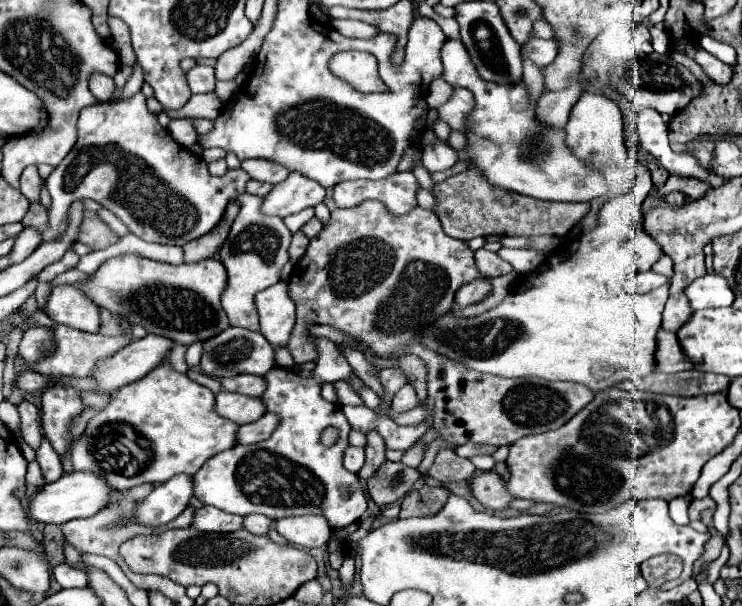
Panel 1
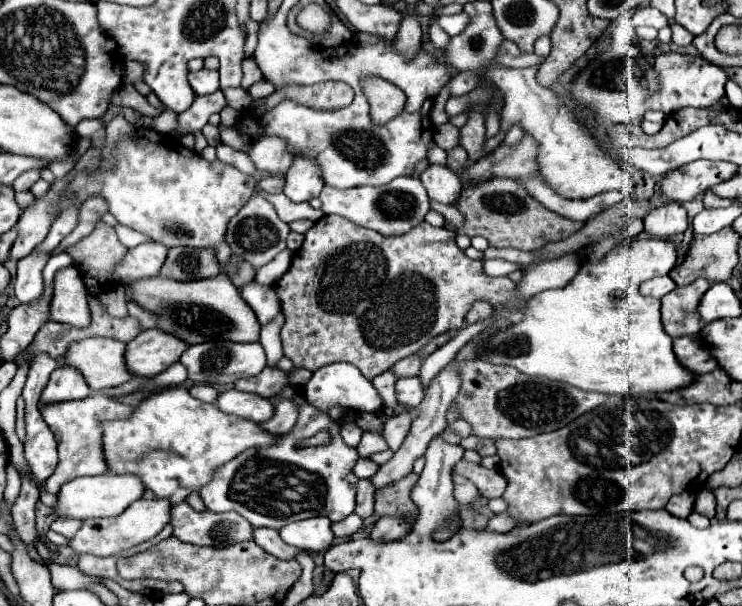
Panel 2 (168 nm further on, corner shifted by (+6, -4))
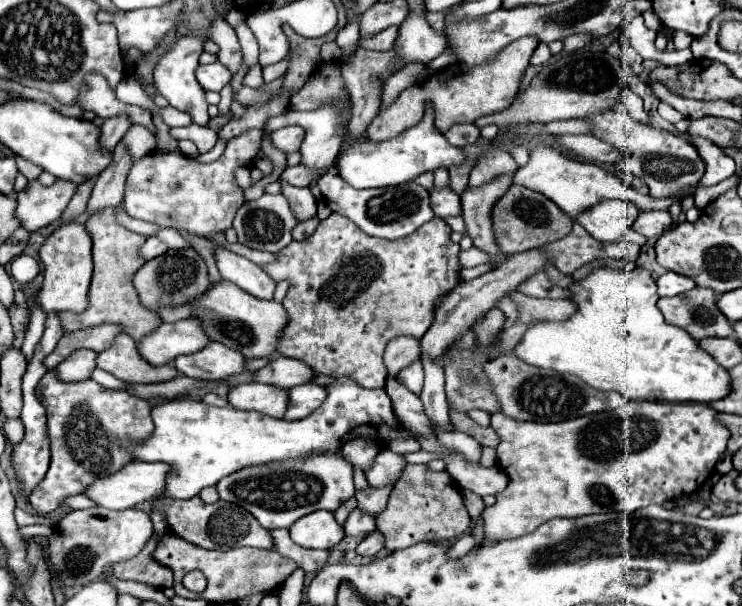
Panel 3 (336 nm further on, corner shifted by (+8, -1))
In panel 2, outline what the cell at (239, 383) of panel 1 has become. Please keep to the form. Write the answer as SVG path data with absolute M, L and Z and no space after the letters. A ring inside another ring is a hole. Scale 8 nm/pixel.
M266 367L256 377L236 381L234 387L238 387L240 391L258 393L262 397L272 399L272 397L278 397L282 393L282 389L288 387L288 385L290 385L290 373L288 371L280 371L276 367Z

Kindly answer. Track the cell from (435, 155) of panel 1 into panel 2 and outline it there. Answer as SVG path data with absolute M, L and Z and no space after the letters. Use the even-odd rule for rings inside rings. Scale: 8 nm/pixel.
M430 165L420 175L420 181L426 187L428 197L432 201L438 201L444 205L454 205L462 191L462 183L460 183L458 175L442 165Z

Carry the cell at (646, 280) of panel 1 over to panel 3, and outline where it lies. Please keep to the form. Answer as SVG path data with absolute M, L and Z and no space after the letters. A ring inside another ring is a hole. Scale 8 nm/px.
M666 272L664 276L656 280L656 286L658 286L658 296L676 296L676 294L684 294L692 290L696 284L692 278Z

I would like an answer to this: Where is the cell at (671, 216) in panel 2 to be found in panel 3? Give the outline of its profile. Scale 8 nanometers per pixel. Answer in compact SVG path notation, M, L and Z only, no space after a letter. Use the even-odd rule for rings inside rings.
M646 210L640 212L640 218L634 222L634 230L646 238L658 238L672 226L670 210Z

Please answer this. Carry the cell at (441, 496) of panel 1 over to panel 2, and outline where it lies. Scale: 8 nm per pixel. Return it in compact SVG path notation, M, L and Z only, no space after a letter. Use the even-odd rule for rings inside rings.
M382 517L376 521L370 539L372 541L398 541L410 531L410 521L398 517Z

